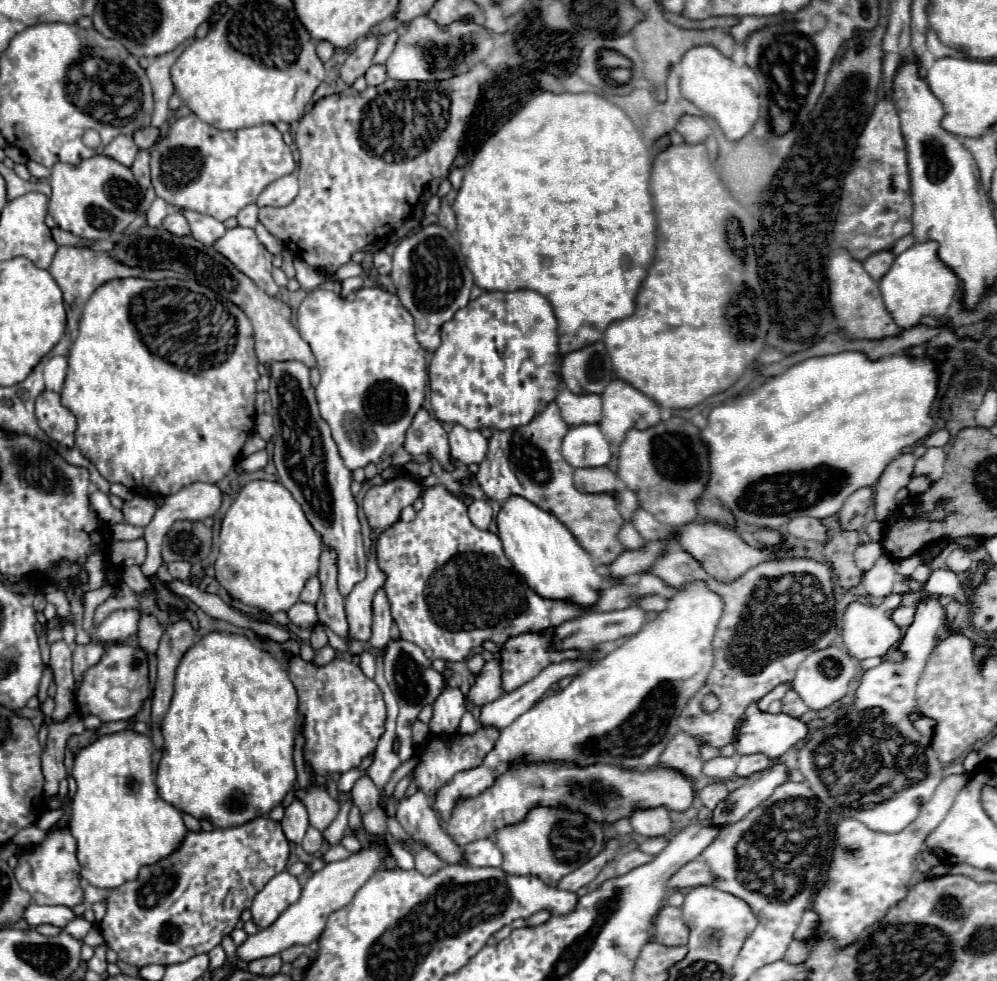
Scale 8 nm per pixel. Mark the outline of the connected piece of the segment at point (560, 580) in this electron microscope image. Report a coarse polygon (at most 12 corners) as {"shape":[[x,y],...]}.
{"shape":[[510,496],[496,524],[536,594],[594,604],[604,576],[554,514]]}

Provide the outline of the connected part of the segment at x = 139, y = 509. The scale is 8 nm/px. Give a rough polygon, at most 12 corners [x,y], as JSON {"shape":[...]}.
{"shape":[[134,496],[122,506],[124,520],[146,526],[156,512],[150,496]]}

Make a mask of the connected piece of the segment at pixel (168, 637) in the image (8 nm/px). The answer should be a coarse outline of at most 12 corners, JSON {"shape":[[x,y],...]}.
{"shape":[[190,622],[166,626],[152,696],[152,742],[162,748],[162,720],[174,672],[194,644]]}

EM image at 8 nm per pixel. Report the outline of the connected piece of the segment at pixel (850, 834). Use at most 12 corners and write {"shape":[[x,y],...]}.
{"shape":[[946,776],[898,834],[840,820],[818,938],[850,944],[902,900],[968,778]]}

